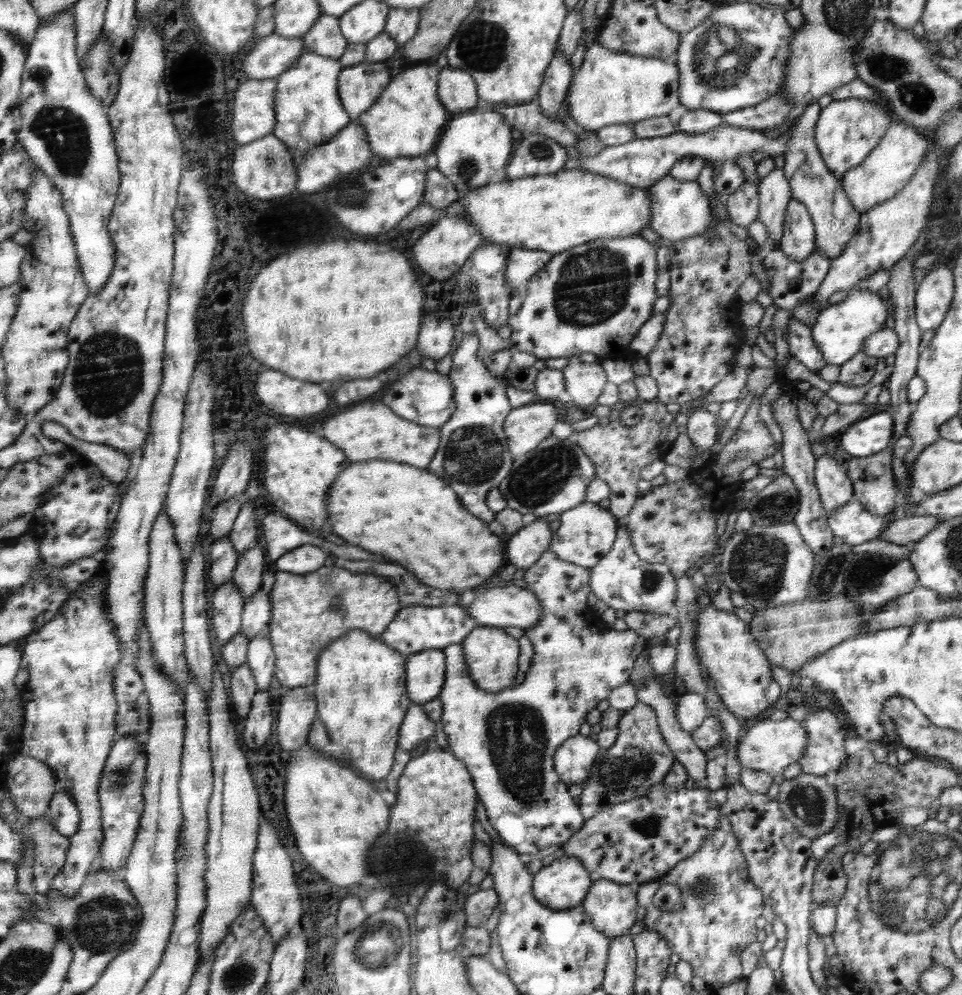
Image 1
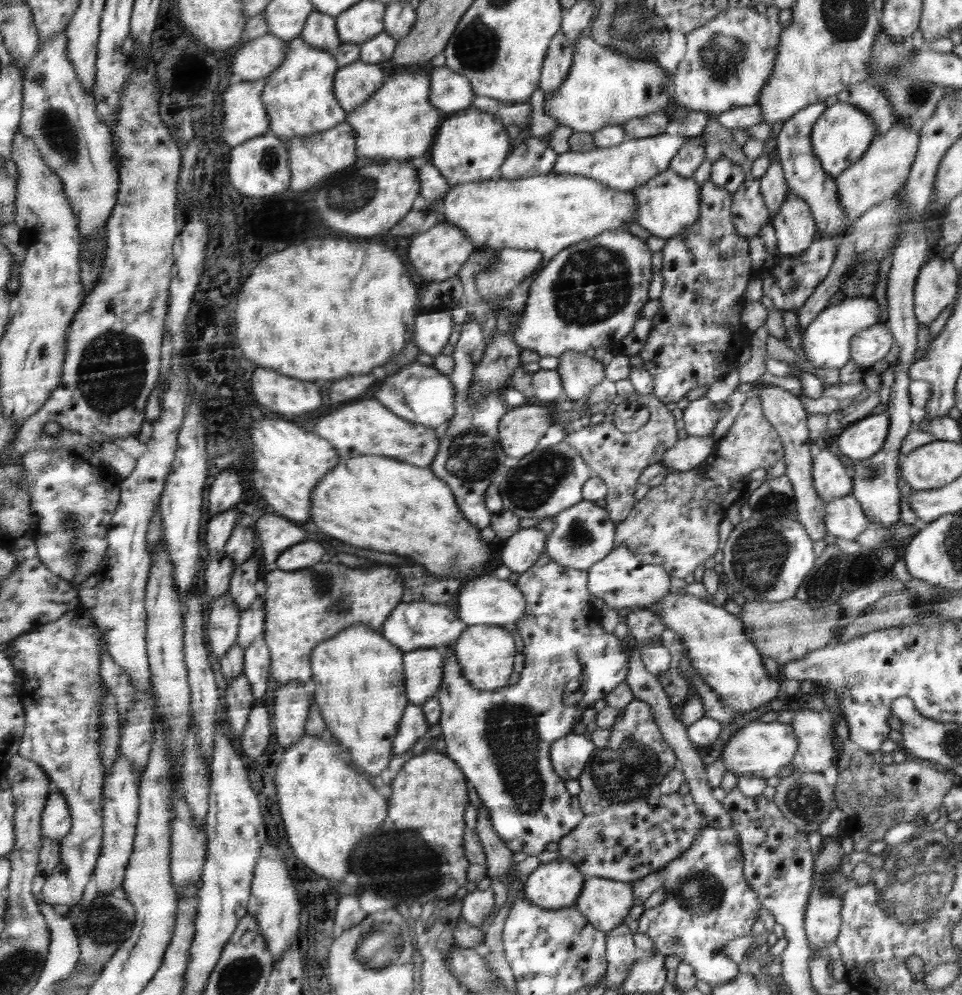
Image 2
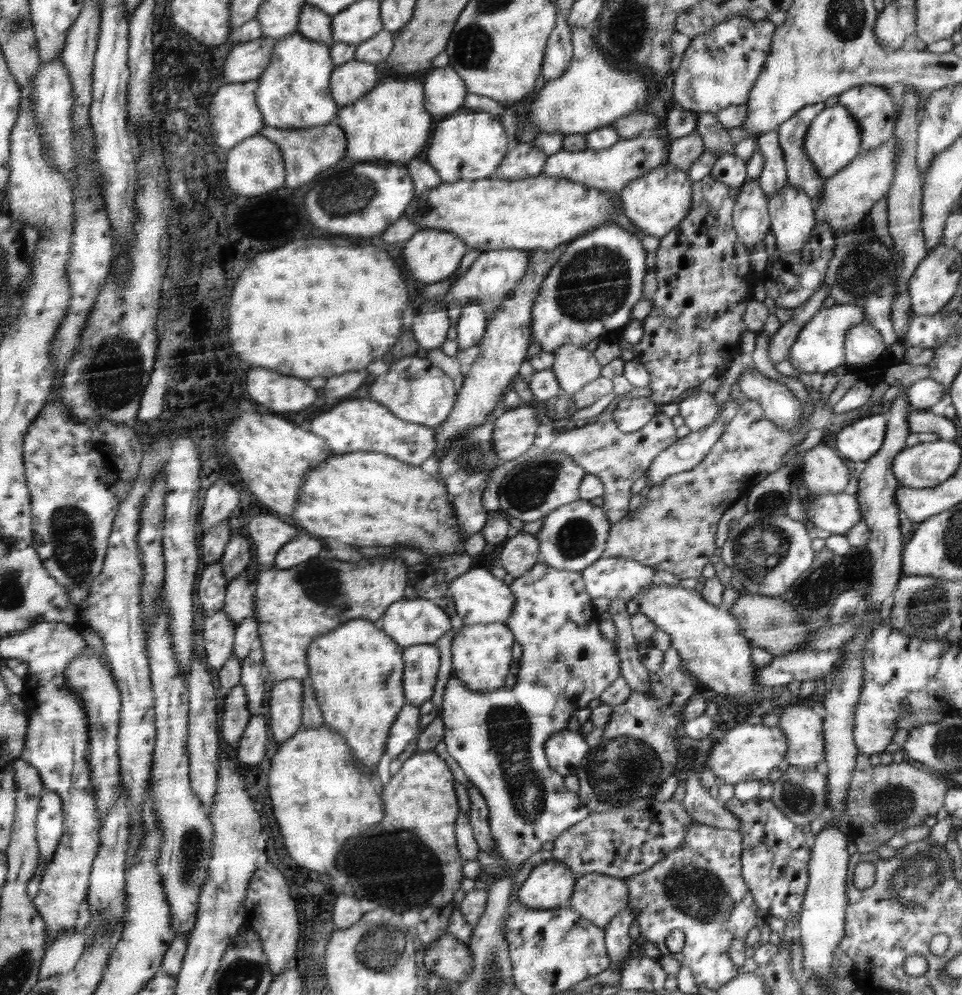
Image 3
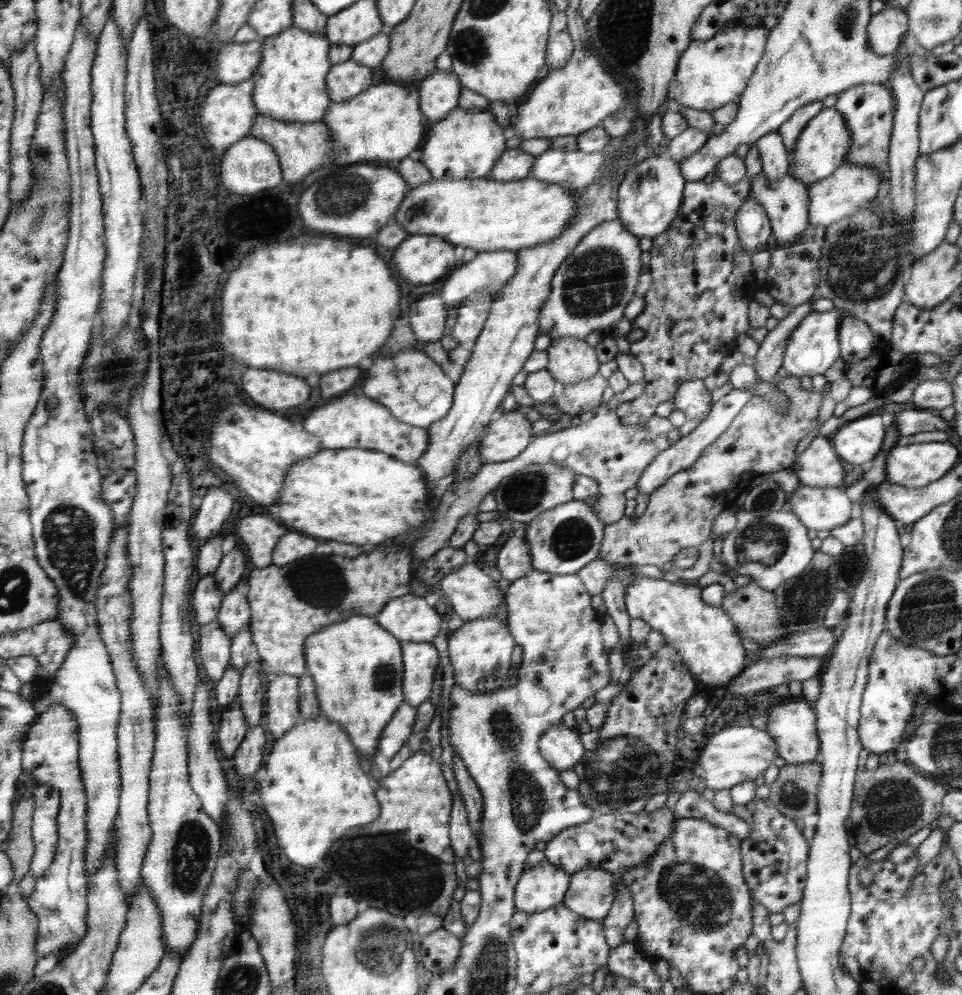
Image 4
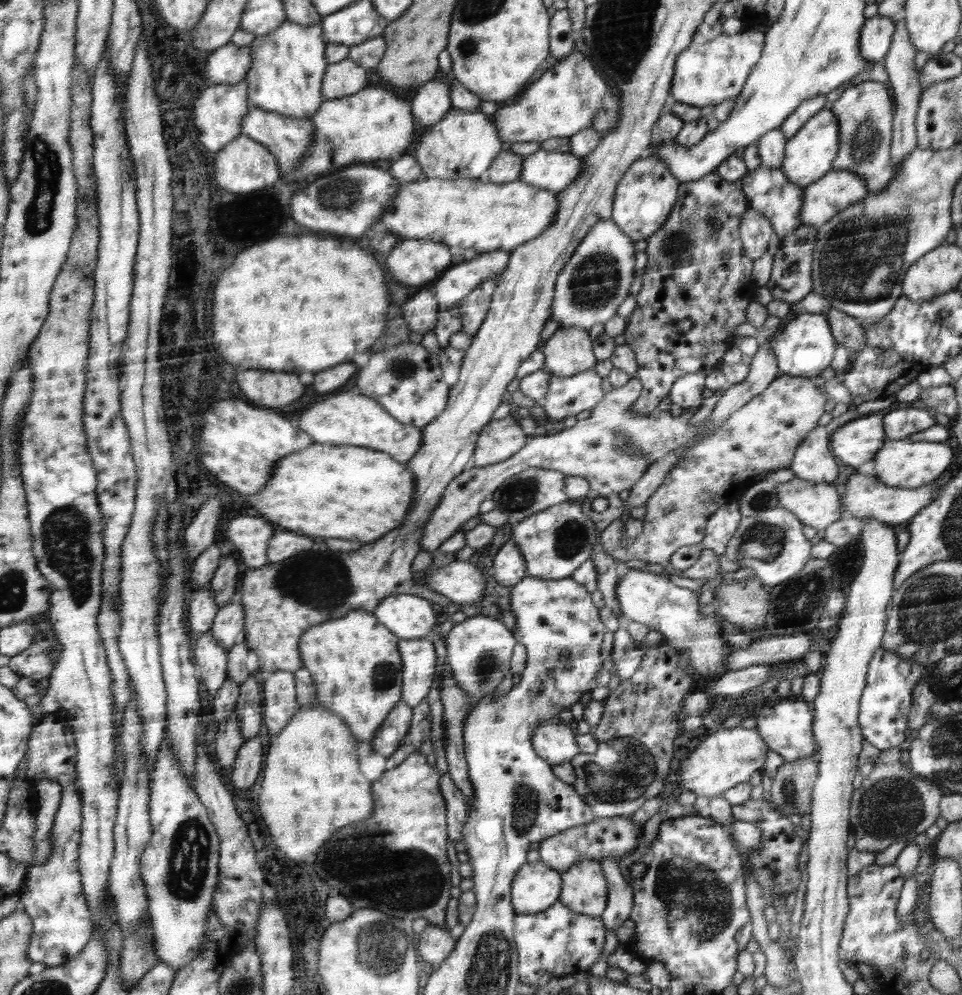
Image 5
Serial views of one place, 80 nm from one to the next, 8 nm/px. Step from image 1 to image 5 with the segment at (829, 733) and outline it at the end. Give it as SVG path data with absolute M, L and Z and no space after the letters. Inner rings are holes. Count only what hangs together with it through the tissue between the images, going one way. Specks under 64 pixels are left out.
M796 697L787 698L784 702L772 702L758 712L755 730L762 736L769 749L780 754L787 762L796 762L800 758L810 758L816 750L812 736L812 710L808 702Z

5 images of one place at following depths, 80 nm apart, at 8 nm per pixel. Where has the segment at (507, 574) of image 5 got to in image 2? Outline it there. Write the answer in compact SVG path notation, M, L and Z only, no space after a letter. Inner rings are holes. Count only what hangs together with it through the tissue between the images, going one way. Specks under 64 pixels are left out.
M522 528L504 541L502 564L511 572L528 570L545 552L546 533L539 528Z

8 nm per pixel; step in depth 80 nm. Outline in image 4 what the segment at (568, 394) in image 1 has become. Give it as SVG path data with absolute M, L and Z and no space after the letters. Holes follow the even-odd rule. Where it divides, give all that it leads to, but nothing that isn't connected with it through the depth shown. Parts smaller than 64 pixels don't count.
M562 337L552 341L545 351L549 359L546 369L564 385L589 379L601 367L594 347L578 337Z

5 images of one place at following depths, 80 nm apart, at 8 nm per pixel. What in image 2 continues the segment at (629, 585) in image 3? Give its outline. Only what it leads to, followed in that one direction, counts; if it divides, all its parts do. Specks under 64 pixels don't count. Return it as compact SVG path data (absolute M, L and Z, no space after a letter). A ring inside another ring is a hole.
M625 544L614 547L602 561L588 570L589 593L602 598L606 607L654 608L672 592L670 574L662 566L643 563Z

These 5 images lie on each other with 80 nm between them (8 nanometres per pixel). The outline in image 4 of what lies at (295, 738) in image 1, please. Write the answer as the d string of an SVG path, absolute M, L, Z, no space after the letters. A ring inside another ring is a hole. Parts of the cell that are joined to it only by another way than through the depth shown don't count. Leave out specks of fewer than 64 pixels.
M278 675L269 682L269 702L266 706L268 730L280 739L302 720L300 679L294 675Z

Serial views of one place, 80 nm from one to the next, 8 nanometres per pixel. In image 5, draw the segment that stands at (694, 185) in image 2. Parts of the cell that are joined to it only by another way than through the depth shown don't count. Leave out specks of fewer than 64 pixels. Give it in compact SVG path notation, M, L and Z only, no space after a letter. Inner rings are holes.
M653 154L634 162L621 178L614 197L613 217L611 219L626 235L630 236L630 239L648 238L670 216L671 208L676 202L680 182L675 176L672 176L667 168L665 162Z

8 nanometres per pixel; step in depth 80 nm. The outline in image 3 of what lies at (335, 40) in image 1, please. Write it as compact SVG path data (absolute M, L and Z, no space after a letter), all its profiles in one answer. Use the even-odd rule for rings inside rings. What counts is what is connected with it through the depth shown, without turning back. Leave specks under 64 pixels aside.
M306 3L301 12L301 22L298 32L306 38L332 46L331 30L332 17L322 12L317 6Z

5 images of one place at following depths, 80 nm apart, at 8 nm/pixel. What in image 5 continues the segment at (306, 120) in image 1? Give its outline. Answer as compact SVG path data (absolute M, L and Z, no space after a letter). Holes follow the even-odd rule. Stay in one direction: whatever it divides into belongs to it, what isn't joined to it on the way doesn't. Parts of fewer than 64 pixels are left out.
M288 21L268 36L257 36L249 47L253 50L252 68L245 81L249 83L248 101L252 107L297 119L312 118L325 100L321 82L328 68L328 59L325 57L328 39L321 24L300 26Z

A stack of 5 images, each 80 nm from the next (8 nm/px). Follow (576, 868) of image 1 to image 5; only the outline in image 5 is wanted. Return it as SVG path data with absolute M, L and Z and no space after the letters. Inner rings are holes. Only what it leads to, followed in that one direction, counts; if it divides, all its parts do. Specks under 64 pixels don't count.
M538 860L517 870L512 884L512 903L518 914L545 911L558 902L564 880L561 872Z

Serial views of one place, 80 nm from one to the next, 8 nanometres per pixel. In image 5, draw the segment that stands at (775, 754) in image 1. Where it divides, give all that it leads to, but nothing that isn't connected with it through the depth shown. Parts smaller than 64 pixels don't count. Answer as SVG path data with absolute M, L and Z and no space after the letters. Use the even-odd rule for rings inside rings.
M741 726L730 729L718 728L704 742L700 743L686 760L680 762L679 787L696 796L712 798L725 793L733 786L748 781L756 771L763 770L769 746L755 729L747 730Z

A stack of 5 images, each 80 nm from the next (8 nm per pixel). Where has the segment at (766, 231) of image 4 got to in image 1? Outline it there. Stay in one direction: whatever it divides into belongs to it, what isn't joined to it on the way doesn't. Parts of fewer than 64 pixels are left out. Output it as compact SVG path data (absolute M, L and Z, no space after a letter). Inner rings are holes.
M745 180L732 194L726 196L728 216L732 224L747 230L756 222L759 212L758 189L756 183Z

